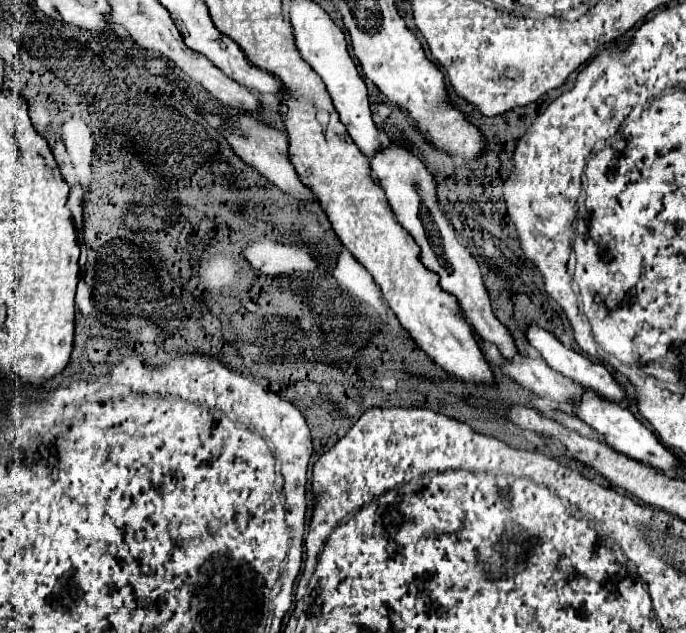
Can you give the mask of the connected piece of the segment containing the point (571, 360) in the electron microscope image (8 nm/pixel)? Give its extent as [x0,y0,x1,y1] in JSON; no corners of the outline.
[524,324,624,402]

